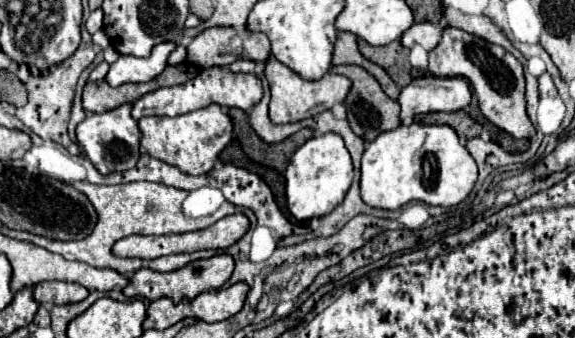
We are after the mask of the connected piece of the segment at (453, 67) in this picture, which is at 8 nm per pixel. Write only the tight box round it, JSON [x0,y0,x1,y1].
[429,27,535,139]

